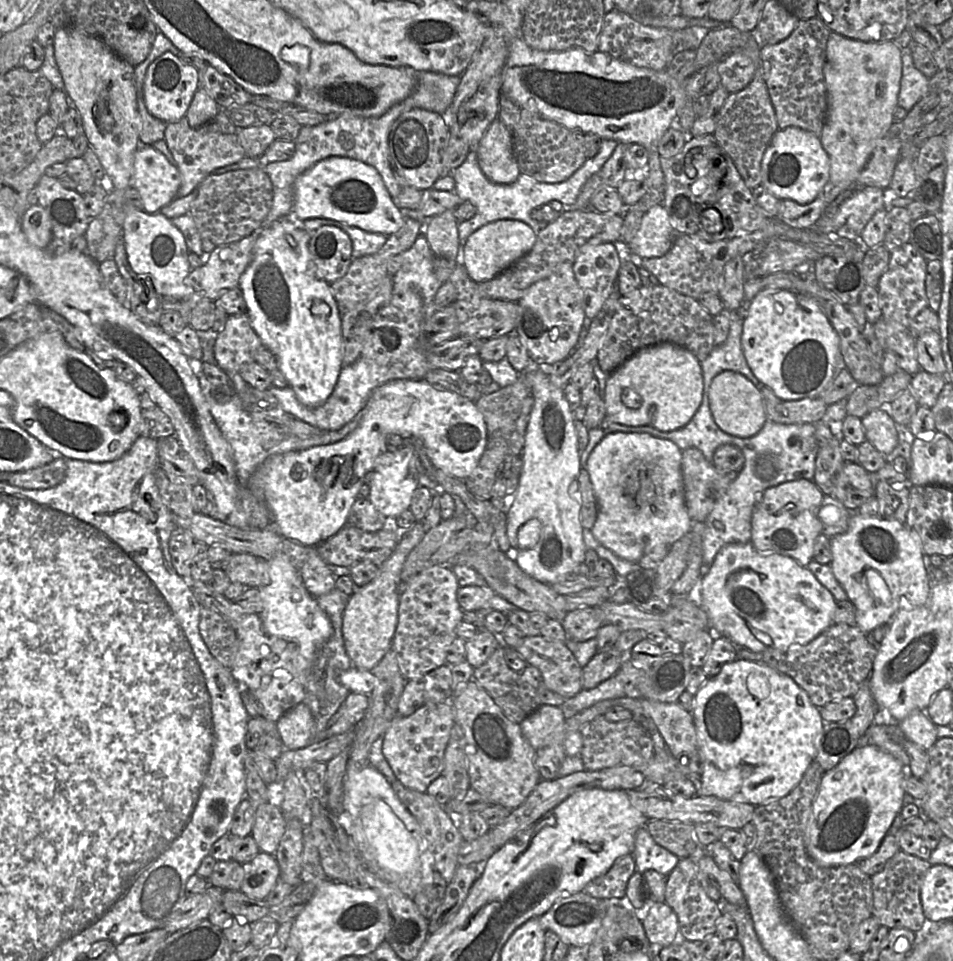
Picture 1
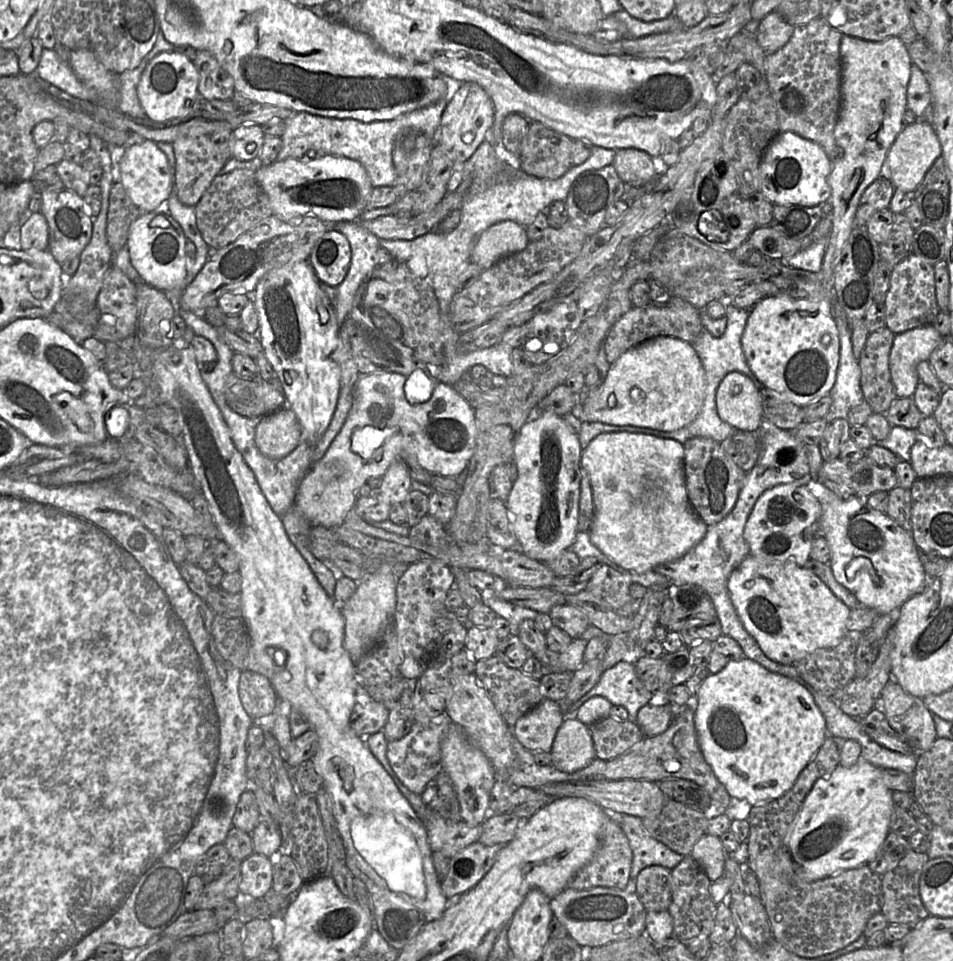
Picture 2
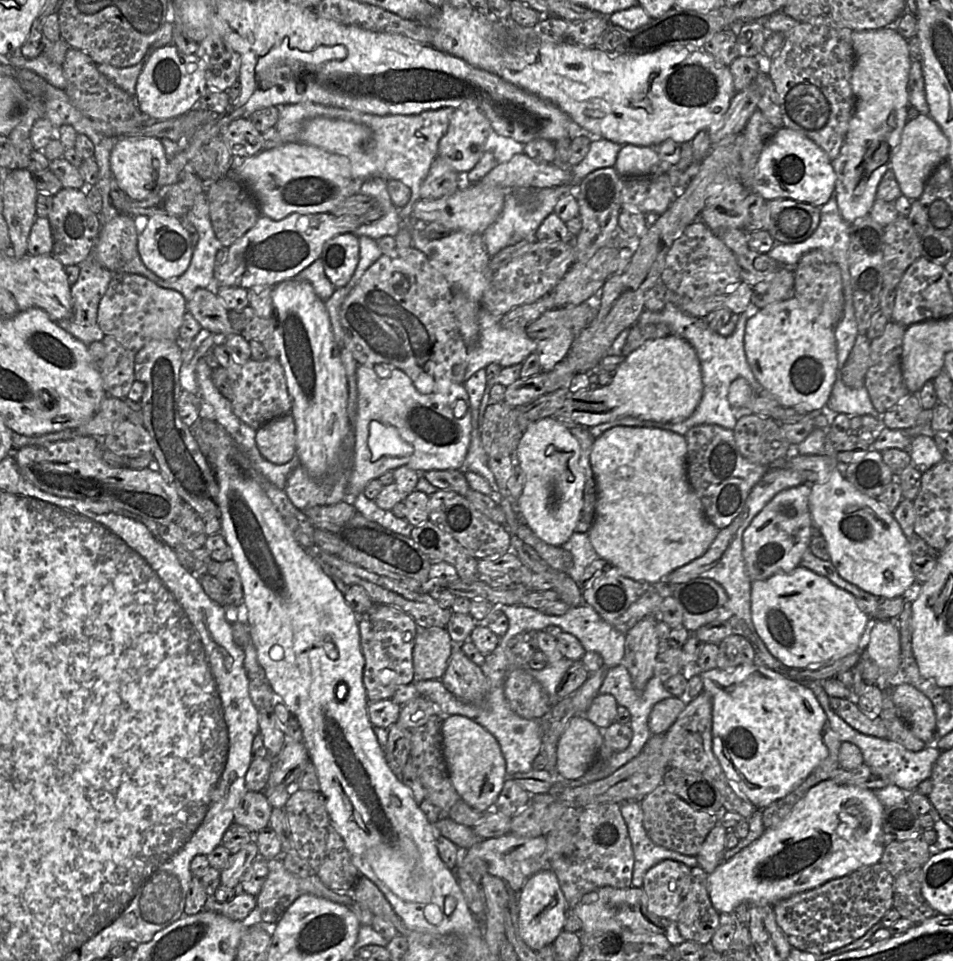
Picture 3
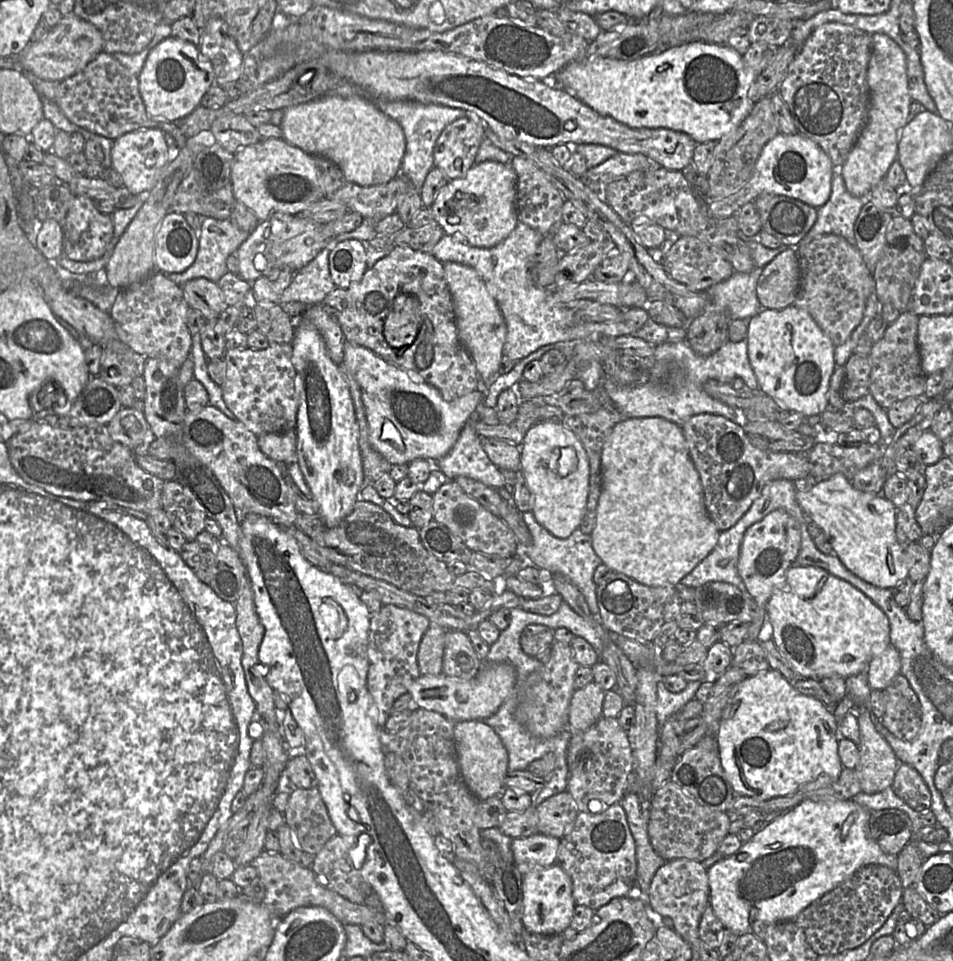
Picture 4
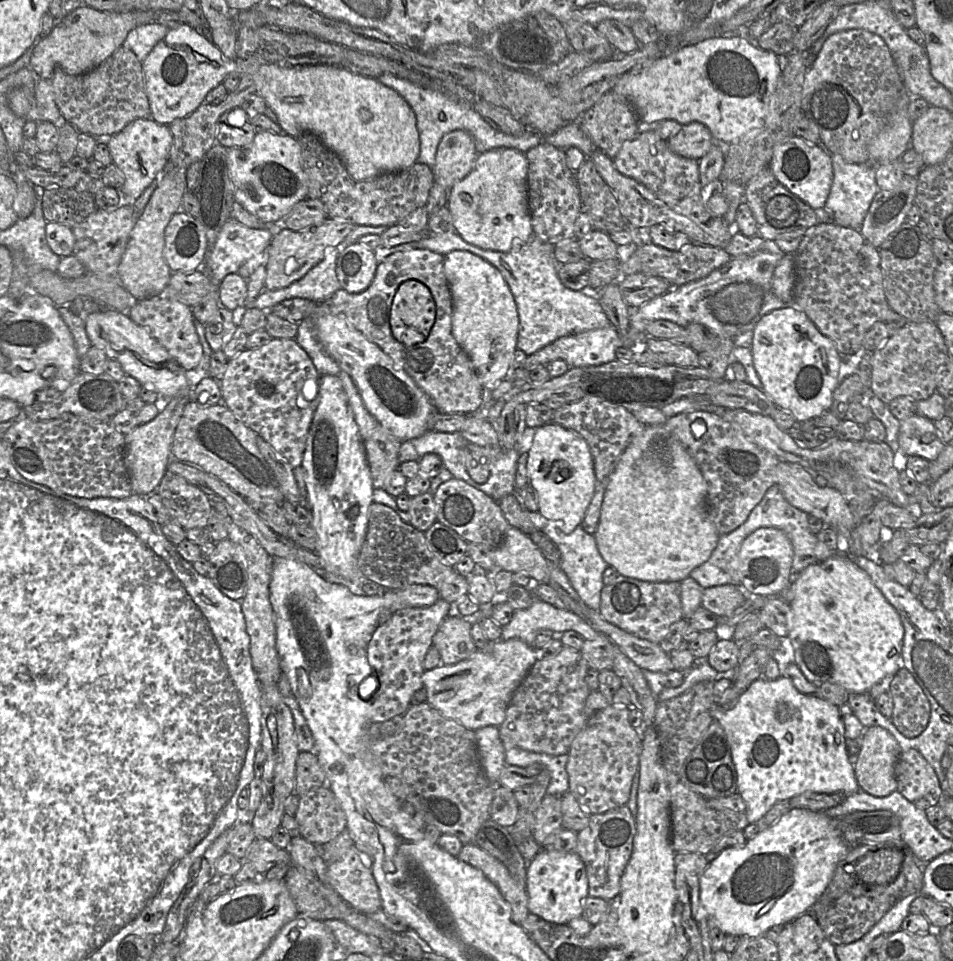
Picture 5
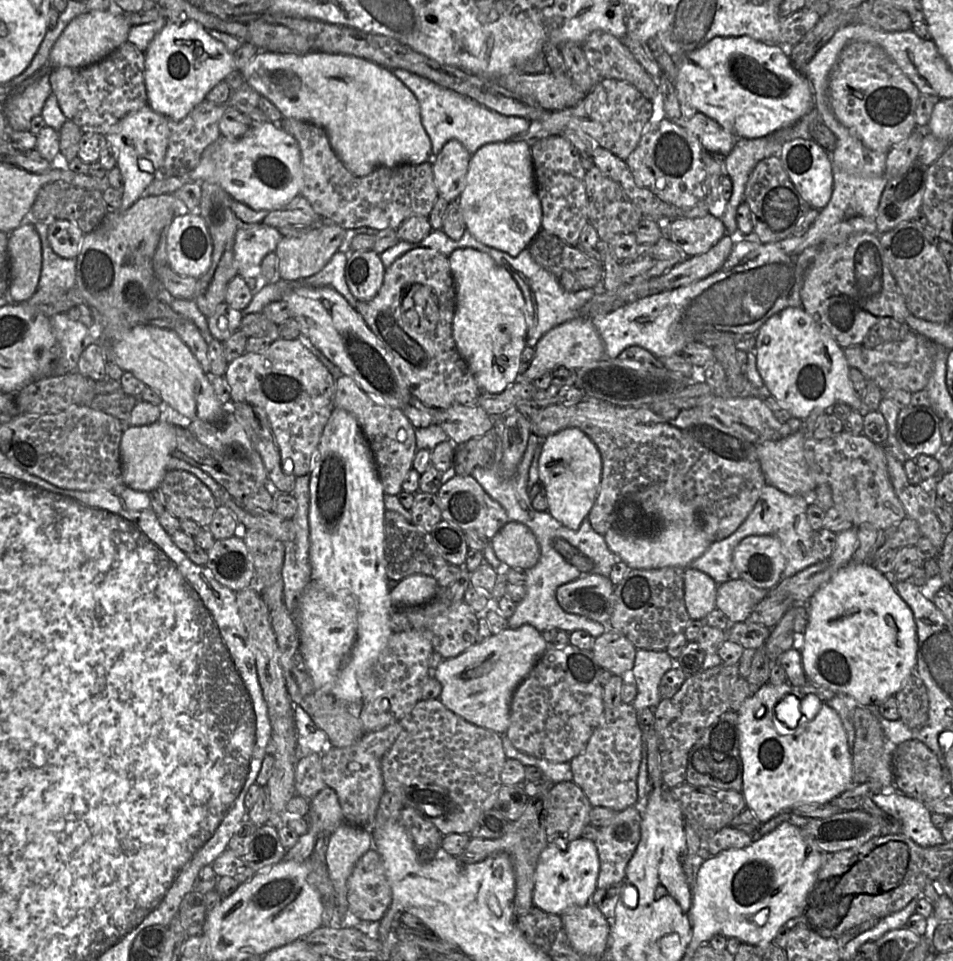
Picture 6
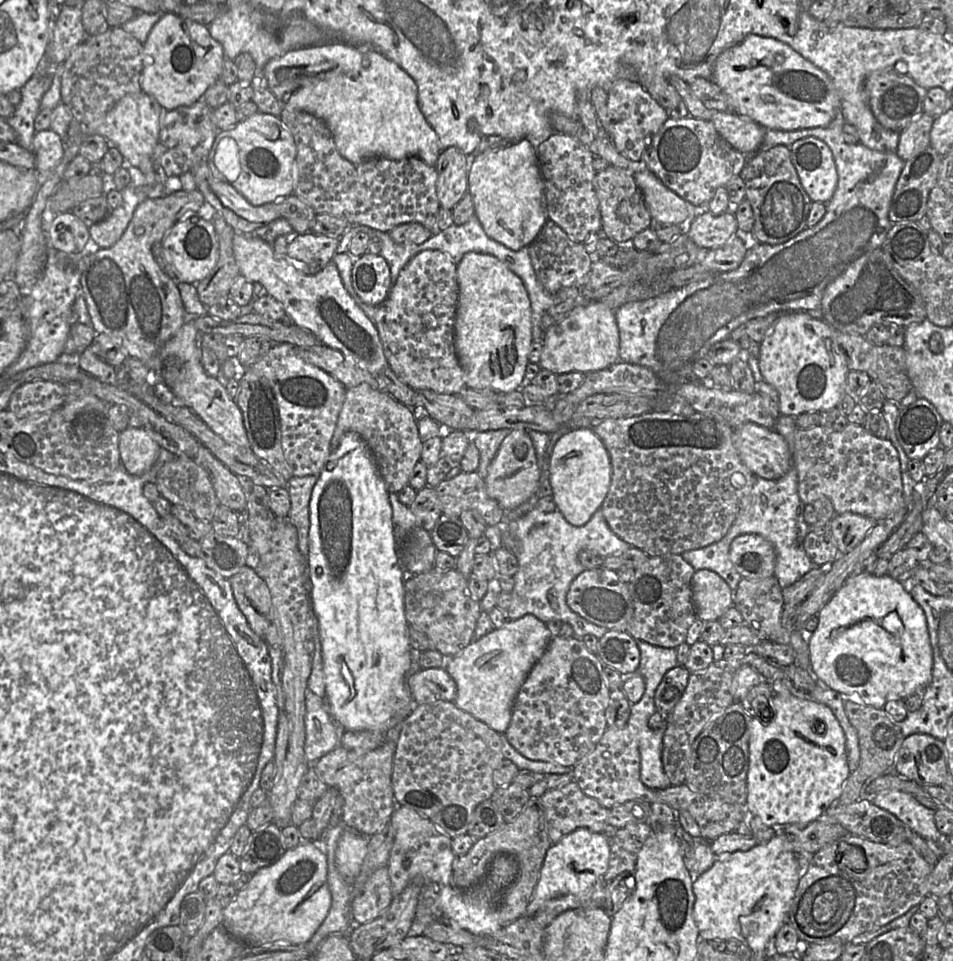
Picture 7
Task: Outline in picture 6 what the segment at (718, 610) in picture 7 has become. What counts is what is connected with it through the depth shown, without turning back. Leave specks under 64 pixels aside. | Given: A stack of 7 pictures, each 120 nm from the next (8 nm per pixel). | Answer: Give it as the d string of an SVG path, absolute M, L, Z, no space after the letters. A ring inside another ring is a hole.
M688 567L685 571L684 598L692 620L704 619L716 609L718 584L708 574Z

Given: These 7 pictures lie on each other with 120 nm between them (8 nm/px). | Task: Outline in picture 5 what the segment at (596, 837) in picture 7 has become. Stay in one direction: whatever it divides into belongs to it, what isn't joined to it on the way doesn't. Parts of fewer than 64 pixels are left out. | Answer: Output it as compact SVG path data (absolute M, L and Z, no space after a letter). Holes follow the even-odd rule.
M542 849L527 864L526 891L529 912L554 924L568 924L581 916L588 894L588 878L582 859L574 851Z

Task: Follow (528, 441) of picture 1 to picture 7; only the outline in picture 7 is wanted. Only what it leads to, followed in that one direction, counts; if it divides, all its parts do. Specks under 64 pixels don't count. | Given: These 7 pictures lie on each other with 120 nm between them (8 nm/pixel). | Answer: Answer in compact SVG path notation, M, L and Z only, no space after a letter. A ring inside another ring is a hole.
M589 428L570 430L561 436L549 457L549 481L558 511L573 526L583 526L601 507L611 482L611 461L601 439Z

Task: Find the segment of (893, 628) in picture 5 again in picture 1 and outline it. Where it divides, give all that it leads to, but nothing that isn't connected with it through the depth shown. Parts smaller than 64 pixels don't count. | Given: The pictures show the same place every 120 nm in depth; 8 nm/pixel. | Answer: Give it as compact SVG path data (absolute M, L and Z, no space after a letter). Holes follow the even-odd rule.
M751 542L723 546L701 579L701 607L709 617L710 630L753 652L787 651L793 645L811 642L833 624L836 604L831 592L807 567L790 556L761 553Z

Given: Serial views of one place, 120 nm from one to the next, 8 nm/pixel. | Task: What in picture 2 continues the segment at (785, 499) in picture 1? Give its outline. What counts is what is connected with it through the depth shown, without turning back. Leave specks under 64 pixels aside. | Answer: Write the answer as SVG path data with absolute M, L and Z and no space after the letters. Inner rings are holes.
M779 484L765 490L756 500L744 527L750 555L763 562L795 561L804 567L810 558L813 528L821 516L821 504L806 485Z

